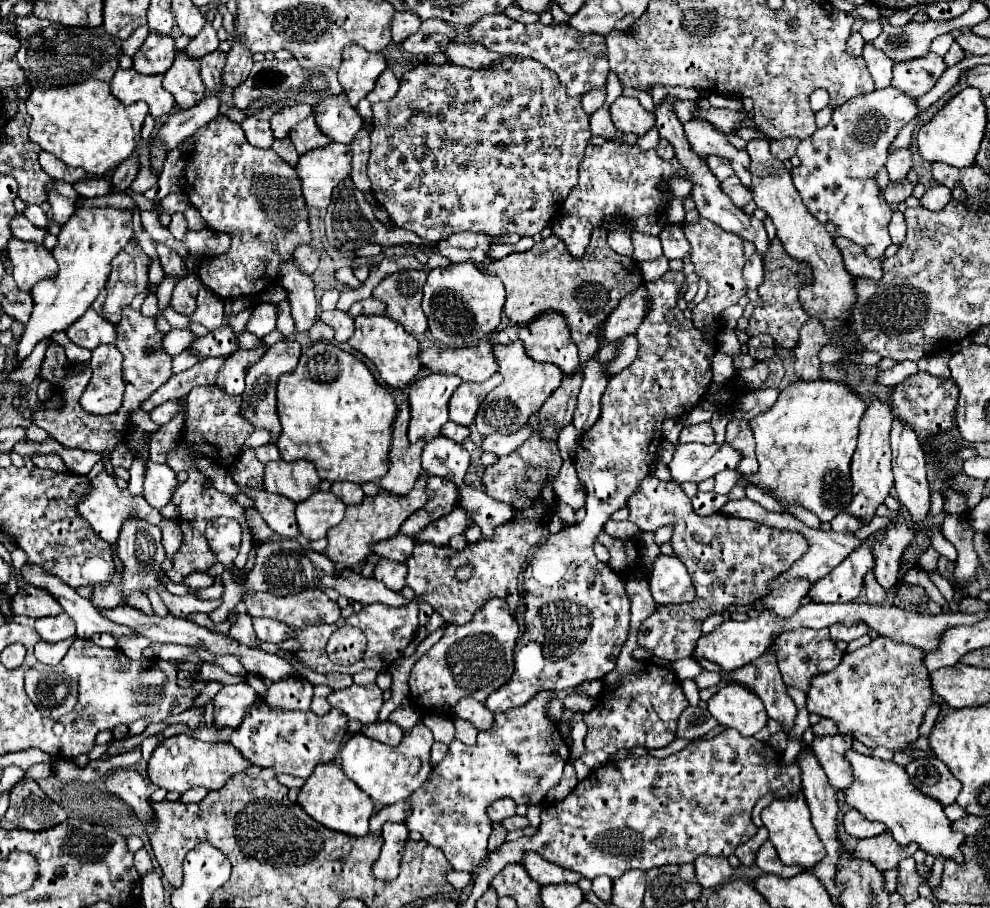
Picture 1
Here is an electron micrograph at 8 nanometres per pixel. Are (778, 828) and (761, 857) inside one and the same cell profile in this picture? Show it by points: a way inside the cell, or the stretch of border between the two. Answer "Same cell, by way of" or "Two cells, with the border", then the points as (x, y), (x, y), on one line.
Two cells, with the border (769, 841), (772, 842), (777, 855), (784, 864), (788, 866), (801, 865), (805, 869)

